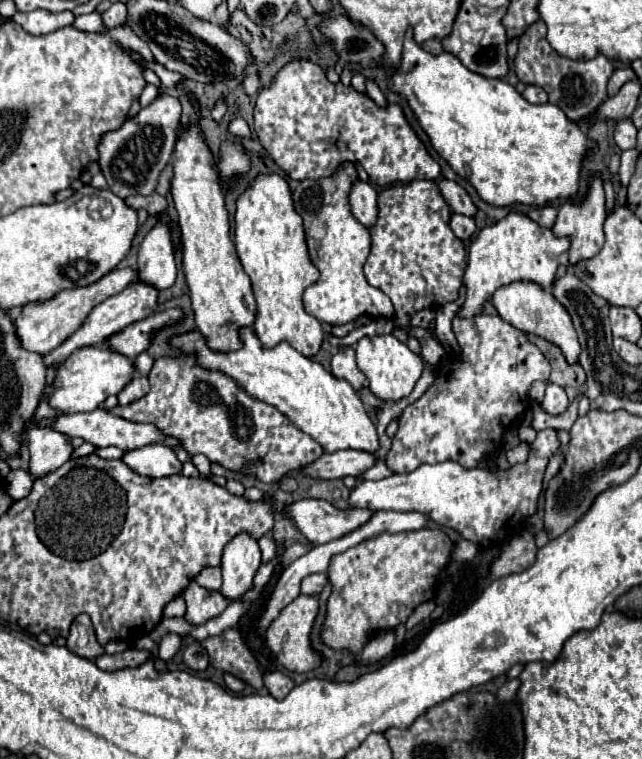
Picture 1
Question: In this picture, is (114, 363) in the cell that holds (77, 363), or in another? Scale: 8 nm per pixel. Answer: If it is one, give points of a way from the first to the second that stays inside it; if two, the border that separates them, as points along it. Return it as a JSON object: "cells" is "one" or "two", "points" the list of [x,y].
{"cells":"one","points":[[110,370]]}

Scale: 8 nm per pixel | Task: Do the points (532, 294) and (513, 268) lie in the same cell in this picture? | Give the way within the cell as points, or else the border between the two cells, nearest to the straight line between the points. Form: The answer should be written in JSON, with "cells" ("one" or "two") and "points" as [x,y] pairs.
{"cells":"two","points":[[490,301],[493,293],[499,287],[520,280],[534,281],[541,285],[543,289],[551,289]]}

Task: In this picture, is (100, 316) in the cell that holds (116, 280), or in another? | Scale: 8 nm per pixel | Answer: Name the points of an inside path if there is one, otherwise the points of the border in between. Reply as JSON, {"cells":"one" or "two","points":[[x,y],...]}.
{"cells":"two","points":[[56,348],[83,326],[91,311],[99,303],[105,301],[107,297],[118,295],[131,283],[139,280]]}

